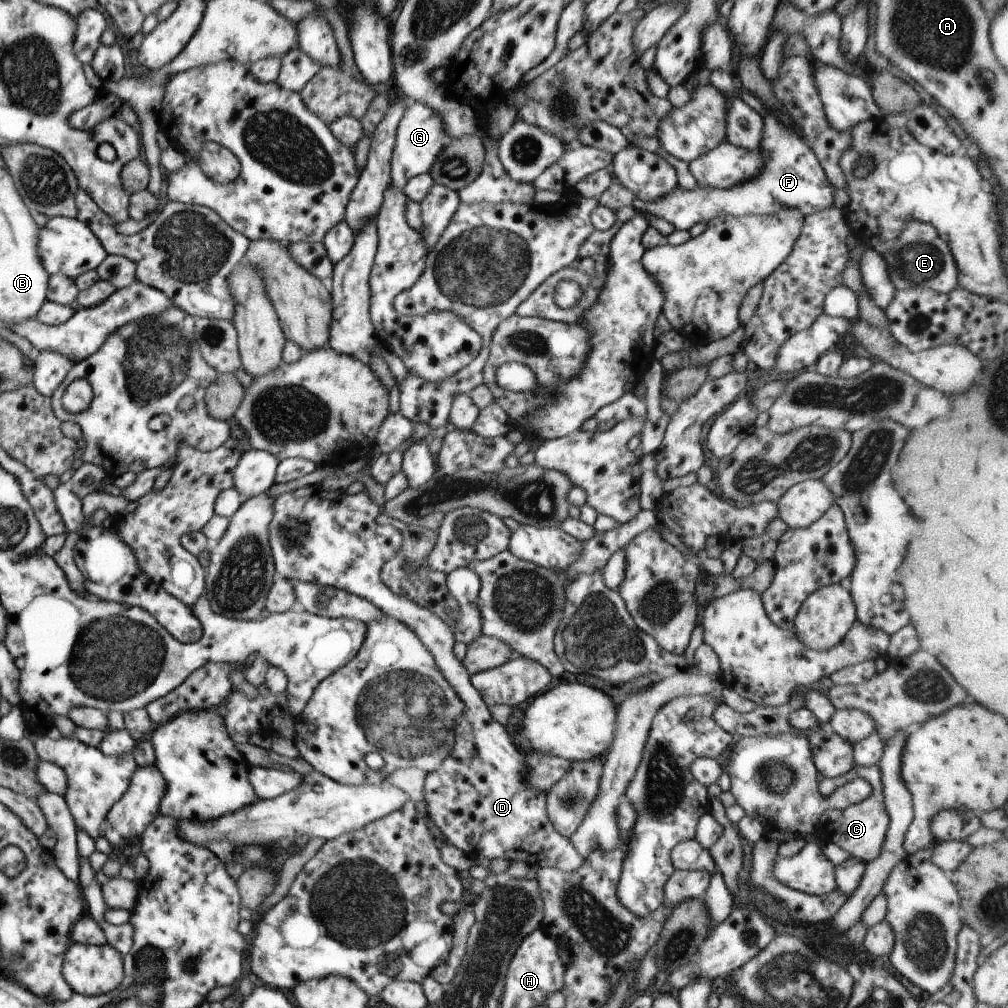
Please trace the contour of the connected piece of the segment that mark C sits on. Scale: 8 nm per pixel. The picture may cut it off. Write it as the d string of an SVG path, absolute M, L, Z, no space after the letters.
M854 765L851 770L843 774L843 776L831 779L822 777L818 782L818 793L821 794L821 796L829 796L835 789L856 778L864 779L865 782L869 783L871 794L869 794L865 800L861 800L858 804L847 806L844 810L825 810L825 812L819 816L816 835L820 844L836 844L838 848L845 850L850 857L863 860L863 862L867 863L872 862L879 855L890 822L889 815L884 806L879 765Z

